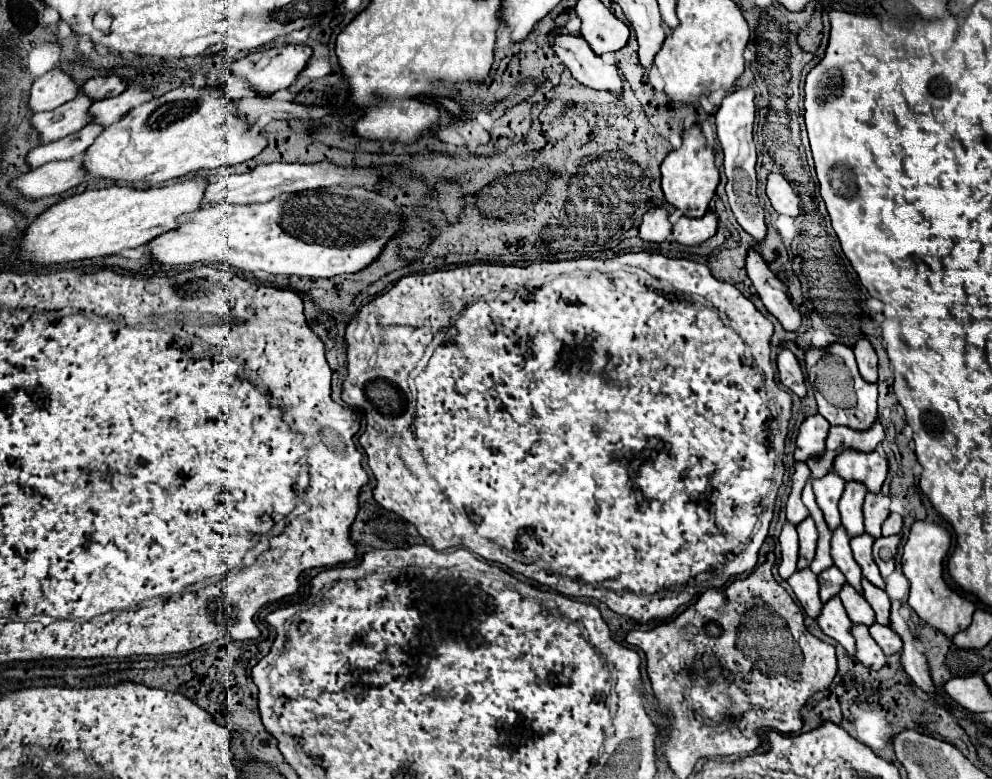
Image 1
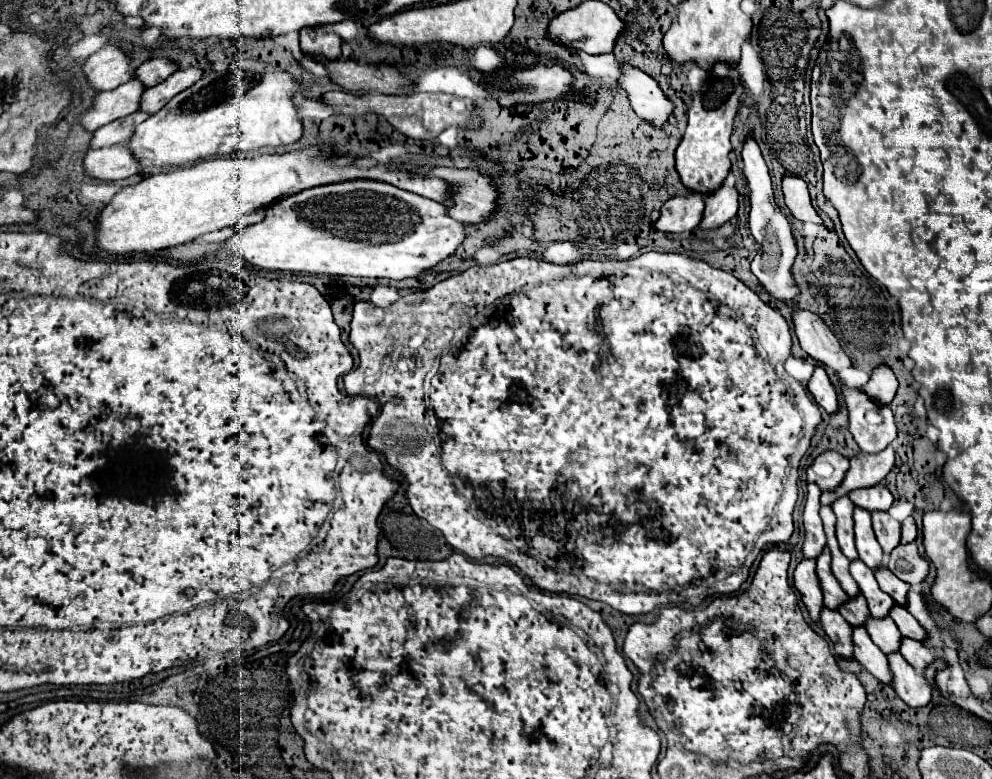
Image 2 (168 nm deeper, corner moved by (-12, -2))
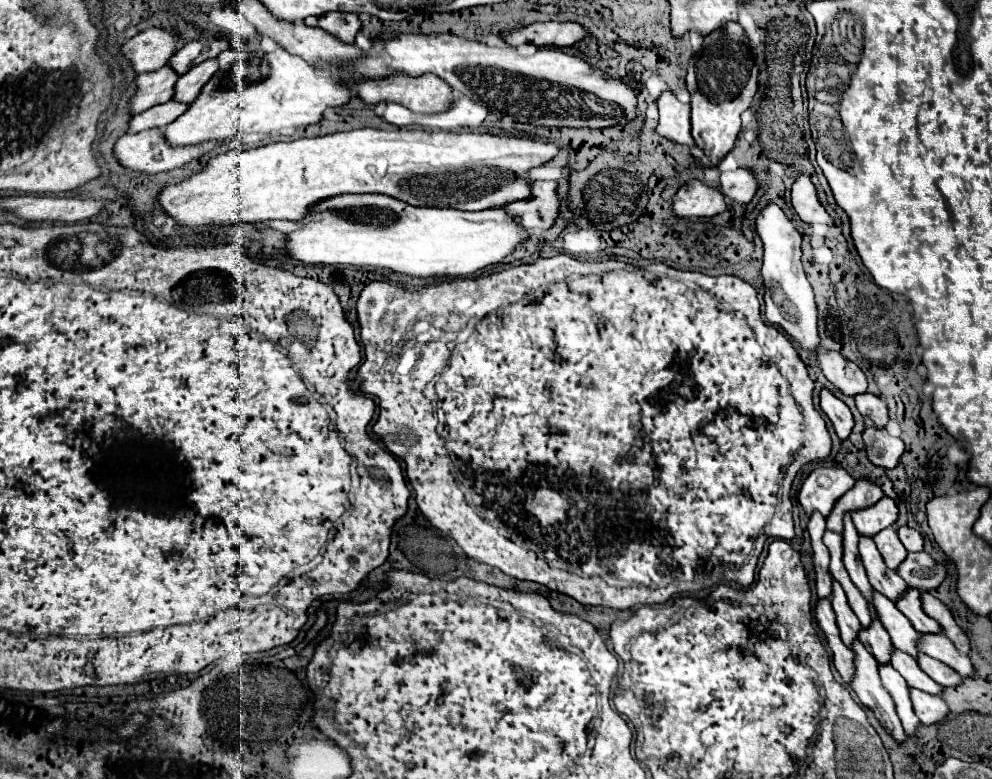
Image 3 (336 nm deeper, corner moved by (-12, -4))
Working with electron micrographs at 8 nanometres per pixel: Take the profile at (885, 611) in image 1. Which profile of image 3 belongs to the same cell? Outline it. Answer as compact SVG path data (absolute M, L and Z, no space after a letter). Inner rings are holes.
M932 633L920 635L918 647L920 647L922 653L926 653L926 655L942 661L942 663L946 663L948 667L958 671L962 677L968 677L968 679L976 677L974 675L974 665L970 661L970 657L958 653L954 643L946 635L932 635Z

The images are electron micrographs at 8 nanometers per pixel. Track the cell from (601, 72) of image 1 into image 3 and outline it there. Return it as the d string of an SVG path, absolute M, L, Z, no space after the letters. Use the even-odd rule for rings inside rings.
M662 93L656 105L660 111L658 133L674 143L694 147L694 139L690 133L690 105L680 103L672 93Z

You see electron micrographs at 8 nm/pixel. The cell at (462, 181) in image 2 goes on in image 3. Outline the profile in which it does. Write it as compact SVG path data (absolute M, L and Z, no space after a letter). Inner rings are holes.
M534 181L530 199L516 201L504 207L508 213L516 215L516 221L530 231L546 231L554 225L560 213L558 183L556 181Z

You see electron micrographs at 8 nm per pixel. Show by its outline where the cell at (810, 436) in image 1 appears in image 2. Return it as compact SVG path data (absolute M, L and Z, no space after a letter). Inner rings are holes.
M828 449L814 459L814 463L808 467L806 473L808 481L814 481L822 491L828 491L840 485L846 471L848 471L848 459L838 451Z

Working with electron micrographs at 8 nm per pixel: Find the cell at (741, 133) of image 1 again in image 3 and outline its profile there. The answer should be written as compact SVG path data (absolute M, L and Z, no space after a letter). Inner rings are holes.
M770 203L758 217L756 221L756 233L760 235L762 243L764 243L764 265L762 265L762 277L764 277L764 301L766 301L766 309L764 309L764 319L766 323L772 323L776 327L782 327L786 331L786 335L794 341L798 341L802 345L802 349L808 351L808 355L818 355L818 343L820 343L820 335L818 335L818 307L814 301L814 293L812 287L806 279L806 273L802 269L800 257L800 233L794 229L794 225L790 223L790 219L784 215L784 211Z

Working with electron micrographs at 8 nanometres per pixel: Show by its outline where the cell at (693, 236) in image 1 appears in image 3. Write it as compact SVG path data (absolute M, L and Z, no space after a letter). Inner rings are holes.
M740 167L736 171L724 171L720 175L720 183L722 183L720 191L724 193L724 197L732 199L734 203L750 203L760 187L756 173L748 167Z

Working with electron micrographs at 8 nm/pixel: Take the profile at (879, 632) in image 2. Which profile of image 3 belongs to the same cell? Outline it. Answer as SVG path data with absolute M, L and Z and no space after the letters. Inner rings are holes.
M894 649L890 663L892 663L892 667L906 679L906 683L908 683L910 687L920 689L920 691L924 691L924 693L932 693L932 695L936 695L936 697L942 697L942 691L944 691L944 689L942 689L940 685L936 685L936 681L932 681L930 677L924 677L924 673L920 673L918 663L916 663L910 655Z

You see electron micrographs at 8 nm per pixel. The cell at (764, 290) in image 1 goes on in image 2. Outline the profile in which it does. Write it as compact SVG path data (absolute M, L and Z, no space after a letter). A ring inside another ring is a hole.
M794 307L792 321L796 337L810 357L814 357L818 363L832 367L834 371L850 367L850 359L842 351L836 335L826 327L826 323L818 315L810 313L808 309Z

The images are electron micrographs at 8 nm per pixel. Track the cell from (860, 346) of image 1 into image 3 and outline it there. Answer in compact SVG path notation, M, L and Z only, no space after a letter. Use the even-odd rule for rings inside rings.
M862 393L856 397L856 407L860 411L862 417L868 417L872 421L874 427L878 429L884 429L886 423L888 423L888 409L886 409L886 403L872 395L872 393Z

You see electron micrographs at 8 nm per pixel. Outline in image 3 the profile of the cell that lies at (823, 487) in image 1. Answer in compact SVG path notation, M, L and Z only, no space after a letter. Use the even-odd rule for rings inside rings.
M846 515L844 517L844 565L848 569L848 575L852 579L852 583L858 587L858 591L866 597L868 601L868 607L870 607L870 613L874 619L878 619L878 613L872 605L872 587L868 583L868 577L866 577L866 571L864 571L864 565L860 561L860 553L858 553L858 533L856 533L856 527L852 525L852 519Z

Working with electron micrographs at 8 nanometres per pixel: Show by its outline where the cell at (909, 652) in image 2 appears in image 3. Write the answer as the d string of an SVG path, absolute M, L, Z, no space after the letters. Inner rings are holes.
M920 655L918 665L928 677L932 677L942 687L958 687L958 685L962 685L962 677L952 667L944 665L944 663L928 657L928 655Z

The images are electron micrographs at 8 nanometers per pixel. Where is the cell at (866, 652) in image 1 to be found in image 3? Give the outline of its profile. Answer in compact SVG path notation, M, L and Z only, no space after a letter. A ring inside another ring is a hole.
M910 689L910 695L912 695L914 711L916 711L918 719L920 719L924 725L940 723L940 721L944 721L944 719L950 715L948 705L946 705L940 697L922 693L922 691L918 691L918 689Z

